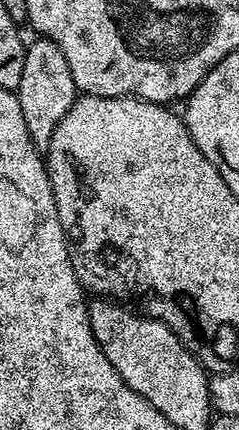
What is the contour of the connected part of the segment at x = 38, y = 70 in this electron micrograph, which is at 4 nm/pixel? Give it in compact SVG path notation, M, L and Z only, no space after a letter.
M35 36L26 46L24 55L24 71L20 71L20 83L16 90L20 111L24 114L24 123L28 127L28 135L32 135L32 143L39 147L49 146L52 131L56 131L56 123L64 119L70 108L80 96L80 90L72 79L72 67L68 67L68 59L64 59L64 51L56 47L48 38Z

